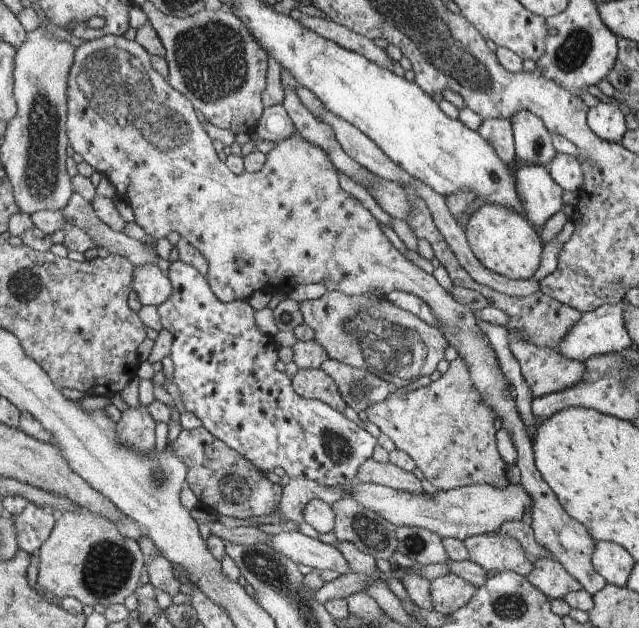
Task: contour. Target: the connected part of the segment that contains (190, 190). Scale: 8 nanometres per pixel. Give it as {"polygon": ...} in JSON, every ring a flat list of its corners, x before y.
{"polygon":[[107,34,95,40,83,42,79,47,75,48,74,60,70,74,68,75,68,86,66,89,68,114,66,115,65,123,69,143,74,149,77,158,85,160,95,169,95,172,99,172,101,177,107,178,112,183,112,186,116,189,115,196,131,206,135,217,134,221,151,237,158,239,166,237,169,233,173,233,173,231,177,231,181,238,185,238,197,251,200,251,207,262,208,270,206,277,211,283,212,292,216,294,221,301,232,302,235,300,247,300,255,291,269,292,269,281,271,281,271,287,278,289,278,291,281,285,285,285,285,281,287,281,289,285,293,285,293,283,324,283,327,292,337,290,349,296,371,295,372,291,379,291,382,295,387,295,392,291,399,290,412,293,423,299,435,314,443,335,447,337,450,345,457,350,458,355,469,365,472,381,480,393,483,394,483,397,487,399,487,403,494,411,496,419,501,421,502,427,506,428,512,437,512,442,518,453,515,464,519,468,520,484,525,488,529,497,532,498,532,507,530,509,532,517,531,527,534,531,537,543,542,545,545,549,548,549,553,554,553,558,561,562,561,565,567,570,567,573,569,573,571,577,574,577,584,587,587,593,594,596,597,592,600,592,608,583,604,577,601,577,600,573,595,571,592,564,595,541,585,525,573,519,565,509,563,509,555,492,547,485,547,482,541,477,539,470,536,468,532,448,532,434,527,432,527,427,523,424,519,416,517,406,515,406,514,388,509,384,505,374,501,371,495,350,489,343,489,338,487,338,485,333,479,328,479,325,477,325,475,312,472,312,471,309,462,303,455,301,455,298,435,280,433,274,428,274,423,271,423,269,419,269,417,265,409,263,409,261,391,245,391,241,385,237,385,233,381,231,381,227,379,227,379,223,375,221,375,217,373,217,359,201,339,201,339,179,337,179,337,173,335,173,335,169,333,169,330,157,320,147,309,143,301,135,293,135,285,140,278,141,277,145,266,155,265,163,258,172,247,173,247,171,244,171,242,174,234,174,228,162,225,162,225,157,221,157,221,153,217,152,217,141,213,141,213,137,209,137,209,129,205,129,206,121,201,121,201,110,198,110,188,97,185,97,182,93,173,89,172,85,169,85,169,76,163,77,160,73,157,73,156,68,152,65,151,59,152,55,144,46,137,40,130,41,129,37,124,37,124,35,114,36,113,34]]}

